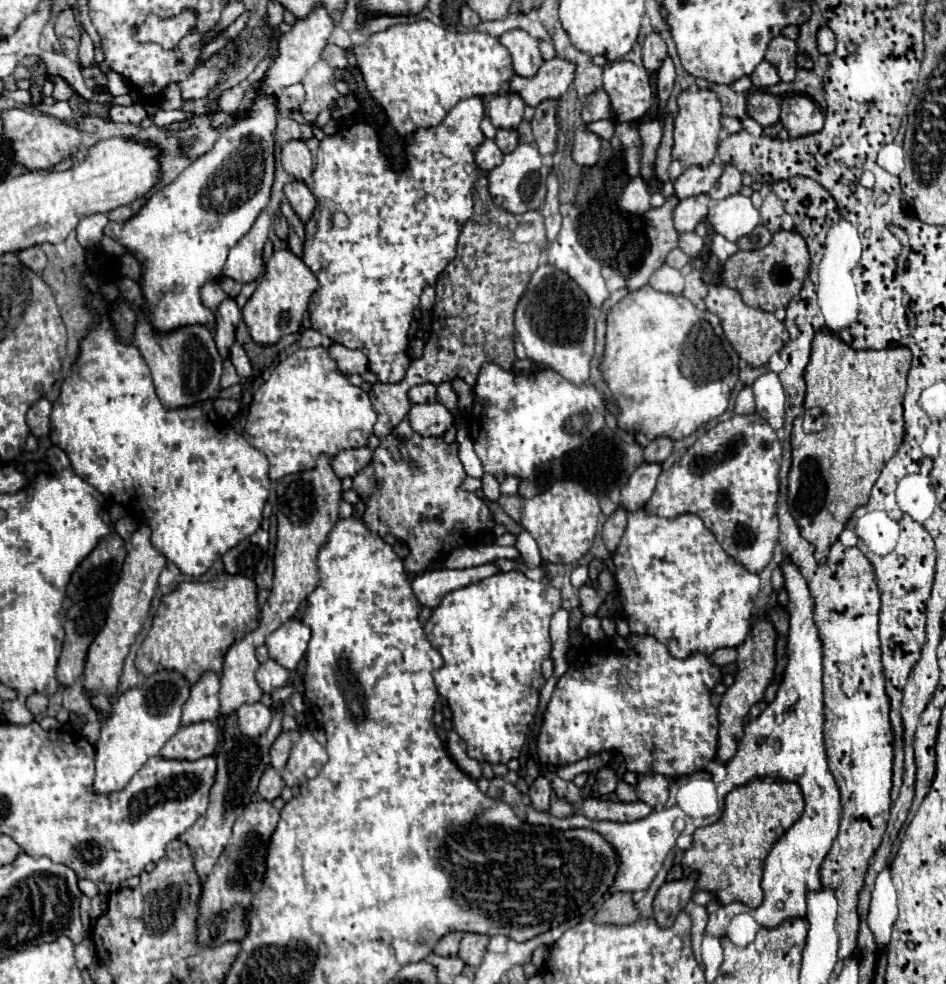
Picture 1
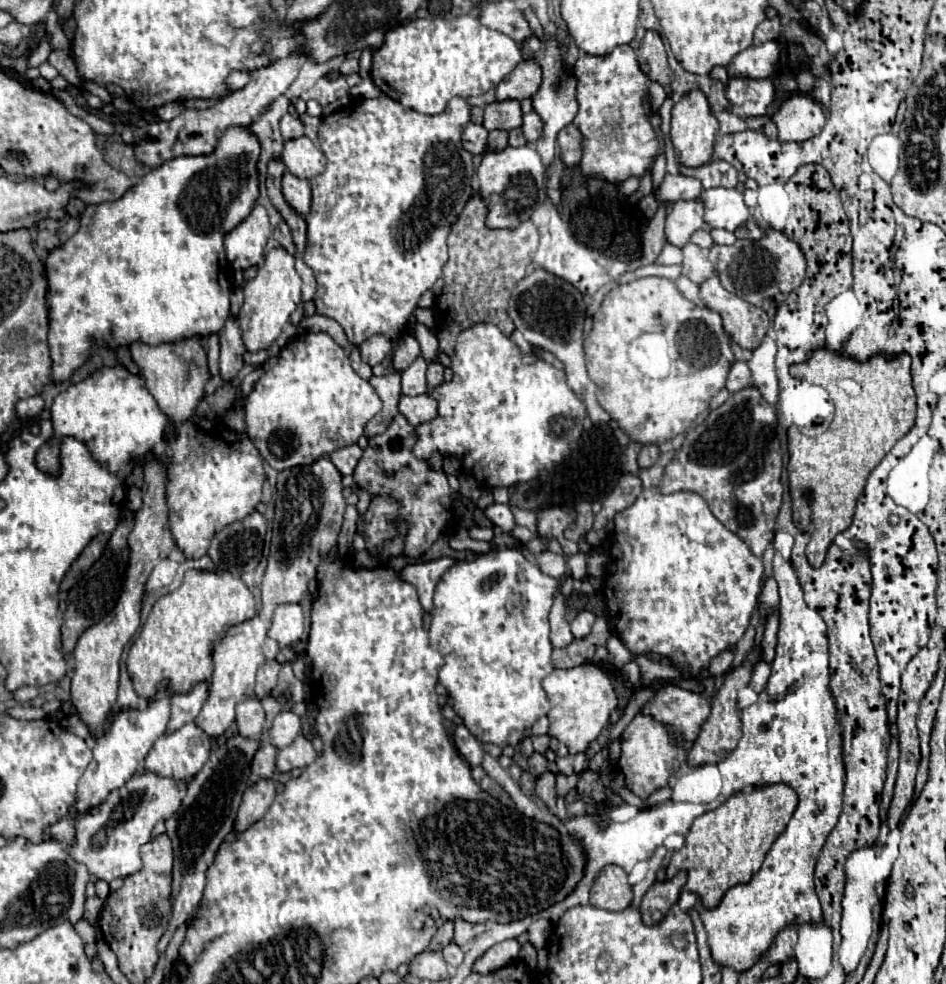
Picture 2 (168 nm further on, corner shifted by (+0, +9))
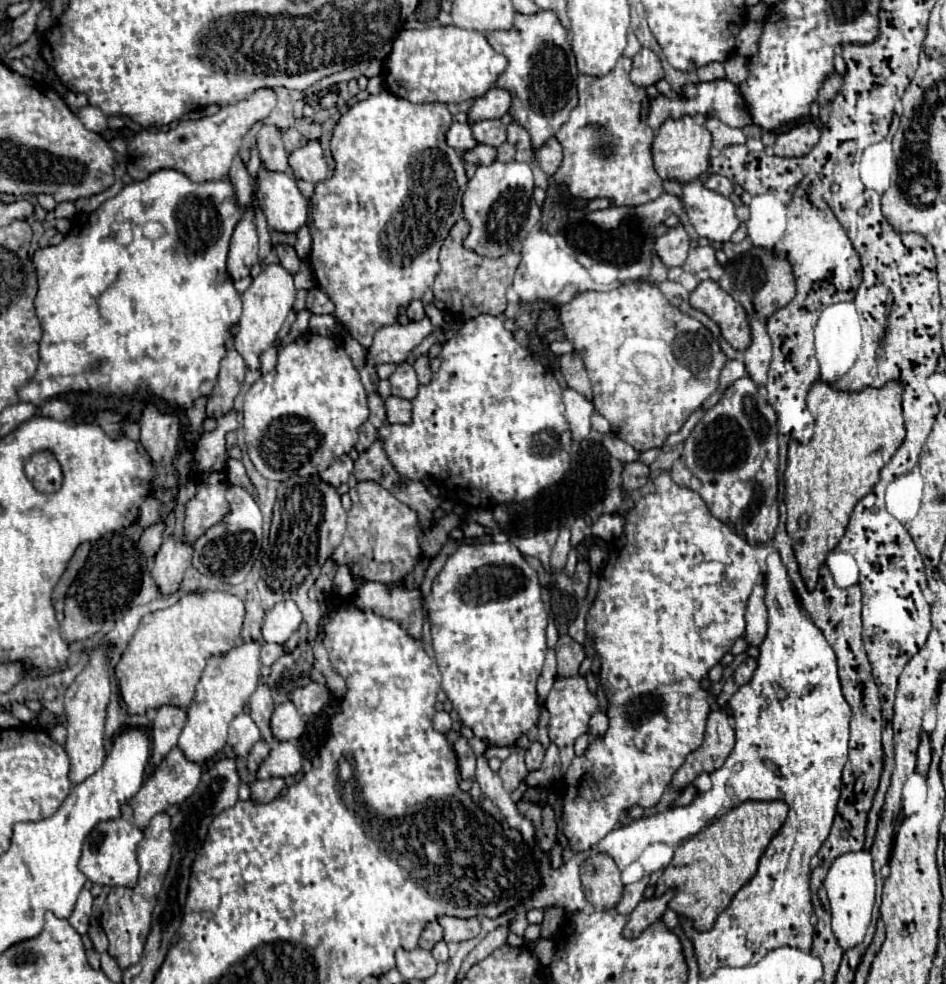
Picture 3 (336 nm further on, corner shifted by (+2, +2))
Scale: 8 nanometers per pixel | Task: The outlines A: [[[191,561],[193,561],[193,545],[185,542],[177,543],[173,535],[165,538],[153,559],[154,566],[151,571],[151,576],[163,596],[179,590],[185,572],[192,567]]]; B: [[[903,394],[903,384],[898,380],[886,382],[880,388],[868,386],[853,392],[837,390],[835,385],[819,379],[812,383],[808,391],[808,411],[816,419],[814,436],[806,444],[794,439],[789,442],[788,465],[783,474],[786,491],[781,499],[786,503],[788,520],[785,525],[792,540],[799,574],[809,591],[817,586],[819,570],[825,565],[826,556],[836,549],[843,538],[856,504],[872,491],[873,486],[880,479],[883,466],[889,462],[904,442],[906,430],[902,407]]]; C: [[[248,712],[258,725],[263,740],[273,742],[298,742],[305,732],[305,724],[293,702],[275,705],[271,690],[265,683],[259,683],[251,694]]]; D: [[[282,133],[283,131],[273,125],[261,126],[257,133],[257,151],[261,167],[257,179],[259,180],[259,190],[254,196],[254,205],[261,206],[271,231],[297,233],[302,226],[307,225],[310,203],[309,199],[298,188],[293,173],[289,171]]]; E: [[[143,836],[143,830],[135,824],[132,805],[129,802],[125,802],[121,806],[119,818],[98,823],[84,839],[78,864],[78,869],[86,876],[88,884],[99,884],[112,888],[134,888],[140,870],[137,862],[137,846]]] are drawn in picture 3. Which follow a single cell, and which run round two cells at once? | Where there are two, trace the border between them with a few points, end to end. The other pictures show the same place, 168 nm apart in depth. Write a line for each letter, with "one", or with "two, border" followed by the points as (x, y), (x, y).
A: one
B: one
C: two, border (275, 705), (269, 721), (271, 734), (275, 741)
D: two, border (261, 165), (271, 171), (289, 172)
E: one

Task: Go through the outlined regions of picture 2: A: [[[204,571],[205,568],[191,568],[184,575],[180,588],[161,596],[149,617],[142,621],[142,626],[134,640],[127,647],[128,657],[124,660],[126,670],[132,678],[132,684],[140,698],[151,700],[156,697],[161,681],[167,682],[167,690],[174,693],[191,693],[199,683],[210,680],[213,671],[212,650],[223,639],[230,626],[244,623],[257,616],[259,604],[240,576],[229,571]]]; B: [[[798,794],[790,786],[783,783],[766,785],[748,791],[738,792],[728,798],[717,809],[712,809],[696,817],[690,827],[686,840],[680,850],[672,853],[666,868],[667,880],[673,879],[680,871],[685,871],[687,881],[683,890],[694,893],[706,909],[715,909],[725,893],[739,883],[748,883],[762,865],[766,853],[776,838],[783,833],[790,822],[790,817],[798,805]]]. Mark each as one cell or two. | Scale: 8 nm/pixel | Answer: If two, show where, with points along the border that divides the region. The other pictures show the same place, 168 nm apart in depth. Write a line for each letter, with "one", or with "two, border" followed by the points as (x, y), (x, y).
A: one
B: one

